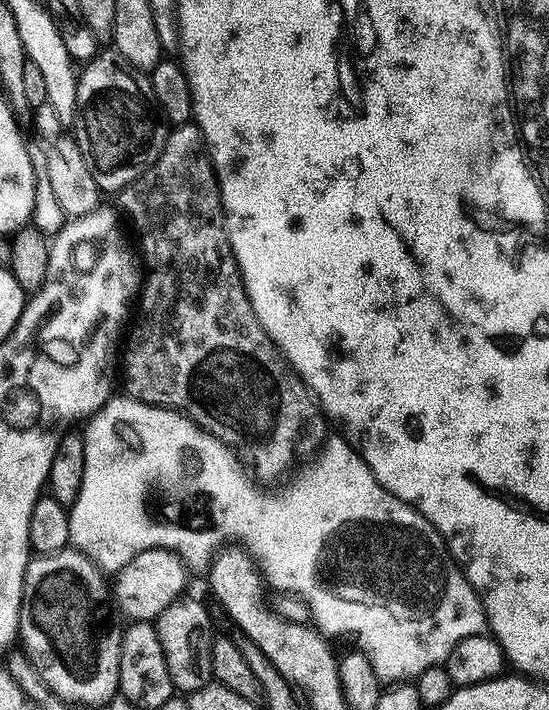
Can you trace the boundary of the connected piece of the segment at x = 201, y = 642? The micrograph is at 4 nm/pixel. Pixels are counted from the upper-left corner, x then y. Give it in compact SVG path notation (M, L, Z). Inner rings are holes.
M174 600L156 615L154 623L158 642L162 642L162 658L166 658L166 670L170 670L173 689L196 692L204 683L209 683L212 680L210 646L214 629L207 606L200 600Z

